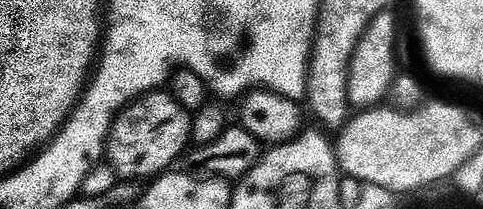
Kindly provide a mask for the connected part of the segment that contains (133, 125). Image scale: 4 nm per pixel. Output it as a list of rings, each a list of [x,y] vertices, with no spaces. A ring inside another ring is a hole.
[[[154,90],[137,97],[136,100],[125,105],[116,116],[113,117],[113,124],[109,127],[109,134],[105,137],[104,159],[117,172],[122,180],[144,181],[144,176],[156,178],[172,169],[177,159],[186,155],[190,147],[190,136],[194,117],[175,98],[170,96],[168,91]]]

